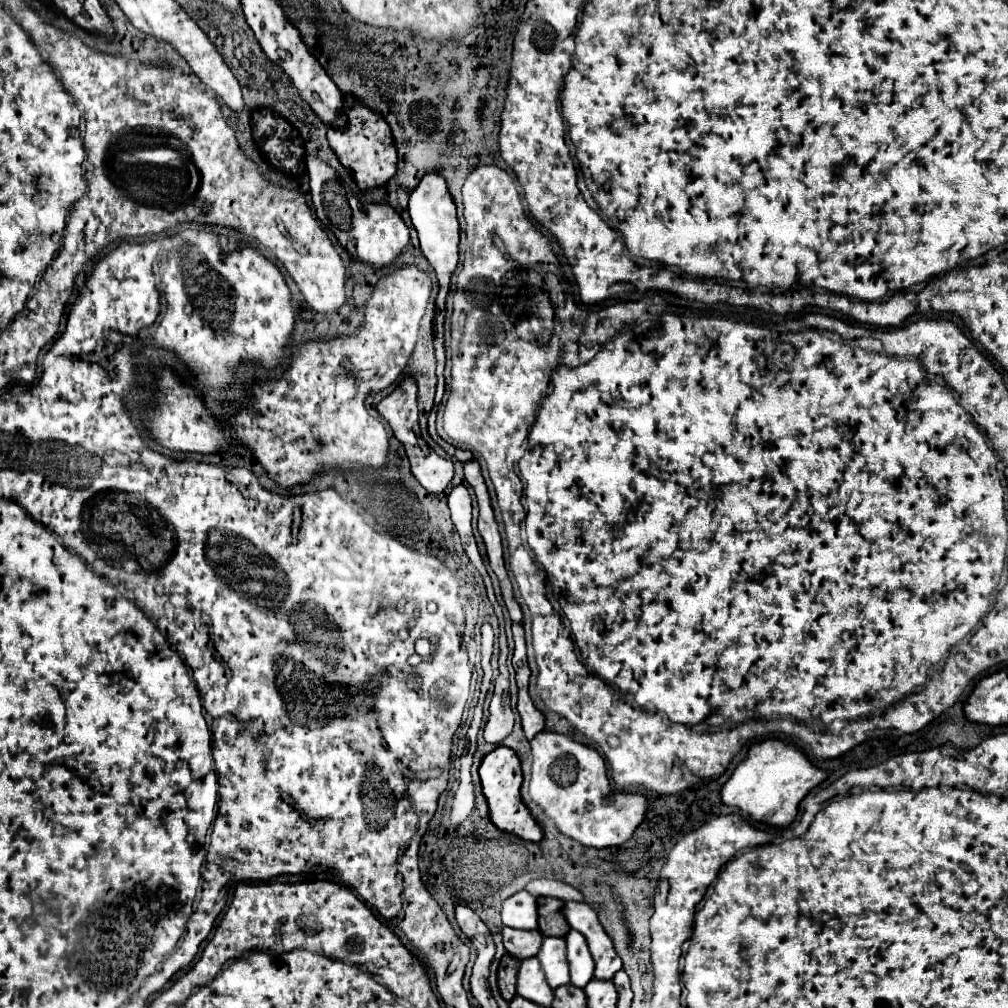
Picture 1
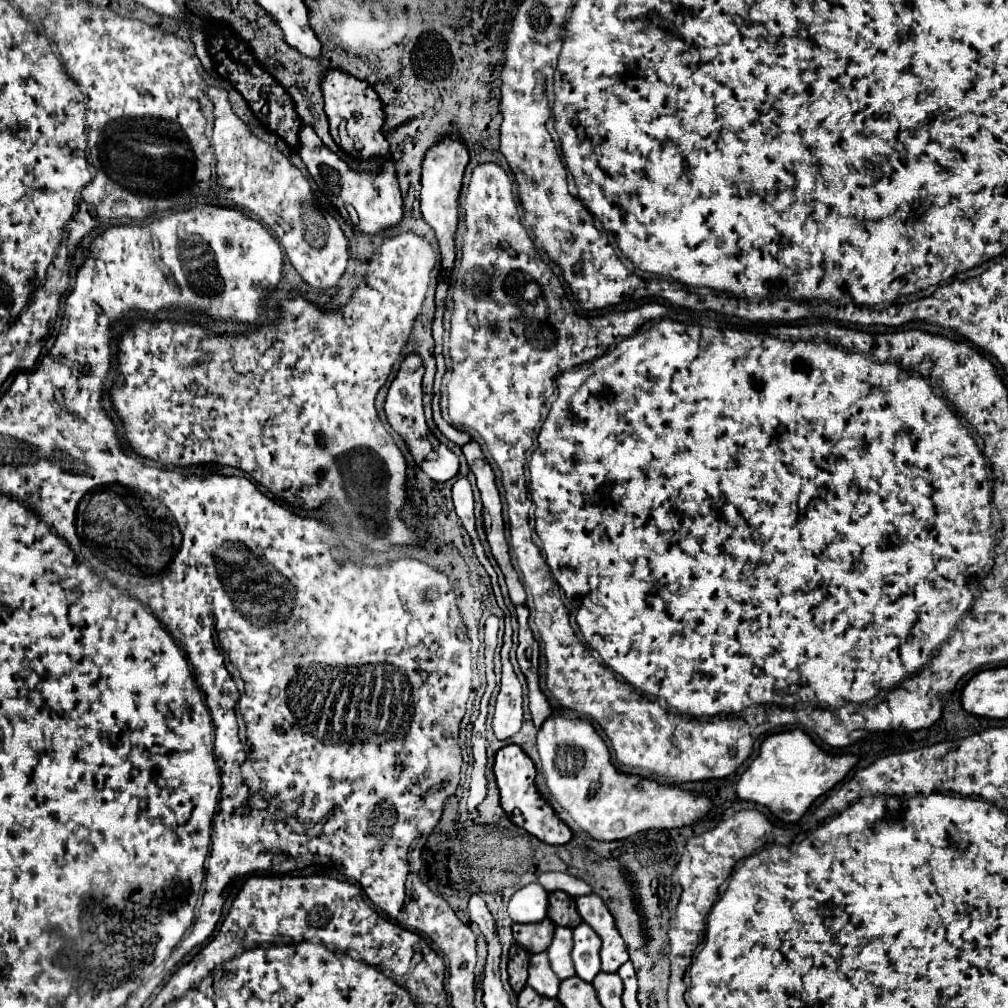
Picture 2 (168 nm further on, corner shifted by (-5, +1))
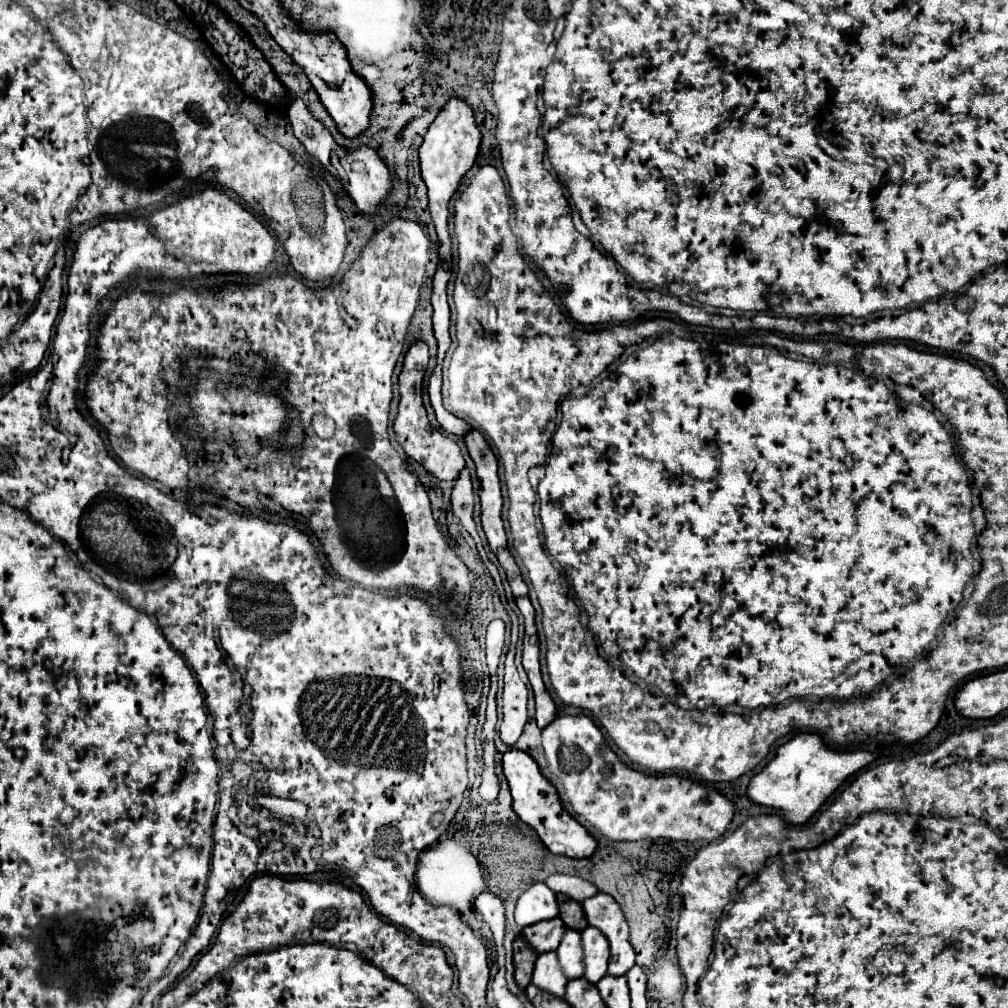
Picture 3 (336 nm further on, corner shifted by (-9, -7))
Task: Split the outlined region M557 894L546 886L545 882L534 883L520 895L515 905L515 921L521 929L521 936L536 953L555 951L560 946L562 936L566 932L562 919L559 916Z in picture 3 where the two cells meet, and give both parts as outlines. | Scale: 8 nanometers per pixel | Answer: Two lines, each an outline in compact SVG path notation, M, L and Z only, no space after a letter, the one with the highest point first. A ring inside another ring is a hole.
M545 882L534 883L520 895L515 905L515 921L520 929L559 916L557 894Z
M556 916L554 919L524 927L521 929L521 936L527 941L531 949L540 954L548 951L556 952L565 932L566 926L564 926L560 916Z

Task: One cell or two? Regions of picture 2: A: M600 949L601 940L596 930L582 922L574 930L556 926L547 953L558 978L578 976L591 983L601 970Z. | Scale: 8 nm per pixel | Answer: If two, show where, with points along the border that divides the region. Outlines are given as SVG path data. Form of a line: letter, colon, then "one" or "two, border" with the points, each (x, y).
A: two, border (573, 930), (570, 955), (576, 975)

